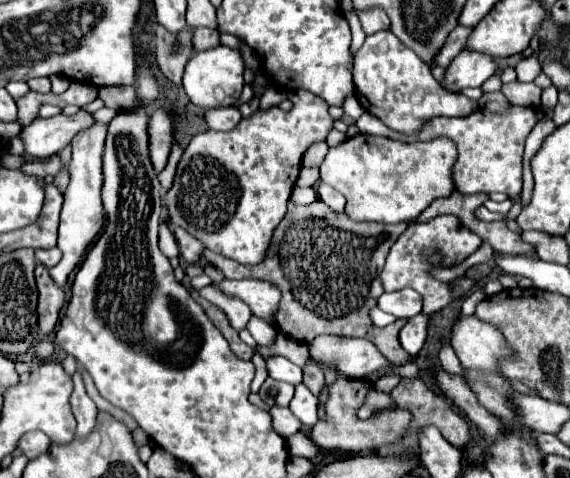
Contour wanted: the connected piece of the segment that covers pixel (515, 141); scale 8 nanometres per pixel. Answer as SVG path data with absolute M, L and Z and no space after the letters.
M512 107L506 115L492 115L484 109L478 109L466 117L434 117L420 131L406 135L386 127L372 113L362 113L356 121L360 133L382 135L396 141L430 141L432 137L450 137L458 145L458 161L454 165L454 185L460 193L506 193L512 199L518 199L522 193L522 155L524 155L524 139L538 123L534 109L528 107Z

